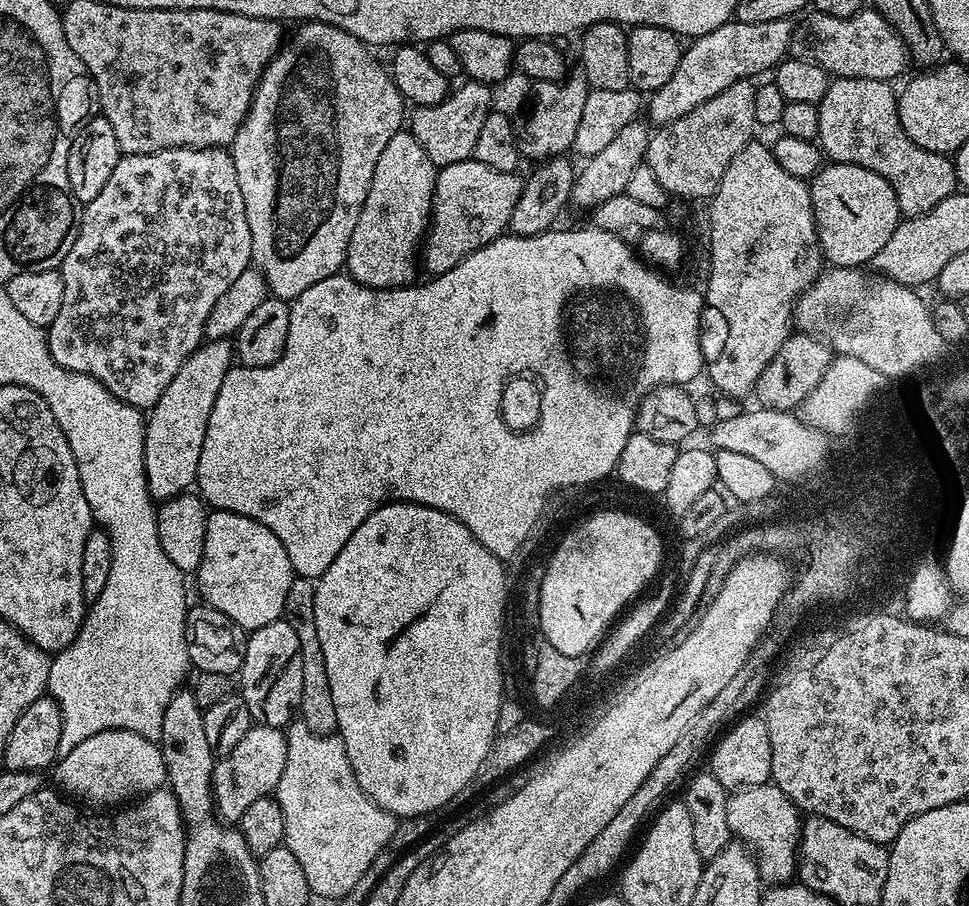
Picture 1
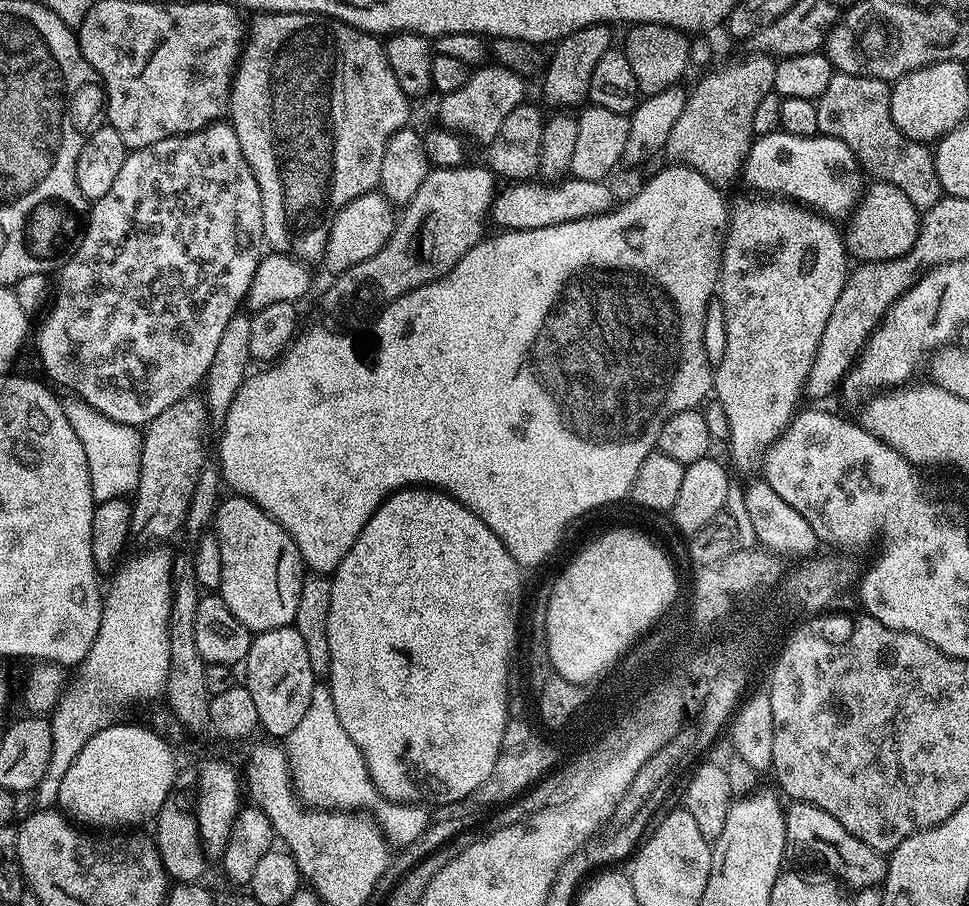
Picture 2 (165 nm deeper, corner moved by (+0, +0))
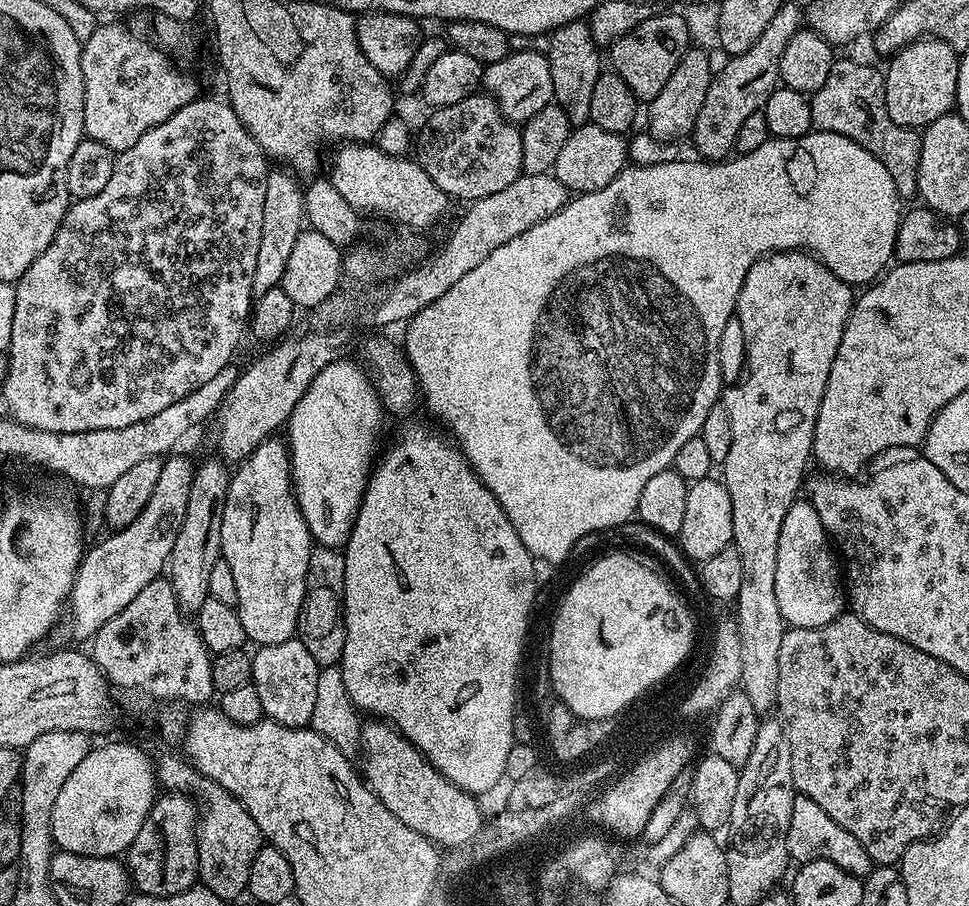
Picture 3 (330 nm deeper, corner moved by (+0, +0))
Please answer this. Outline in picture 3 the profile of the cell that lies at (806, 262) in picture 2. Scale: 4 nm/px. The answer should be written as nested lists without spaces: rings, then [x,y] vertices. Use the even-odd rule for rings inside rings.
[[[803,250],[769,252],[754,261],[736,299],[734,316],[738,324],[740,320],[740,332],[744,335],[744,377],[733,388],[725,387],[722,392],[722,402],[730,414],[733,432],[730,454],[726,454],[722,465],[722,479],[730,494],[734,514],[732,544],[742,558],[743,591],[736,597],[741,603],[745,647],[744,679],[740,688],[750,698],[750,706],[757,714],[771,713],[776,707],[778,650],[782,650],[782,638],[786,631],[786,623],[774,594],[779,532],[787,512],[801,495],[806,480],[804,467],[808,460],[810,464],[812,456],[812,440],[816,436],[822,394],[826,390],[830,366],[834,366],[834,354],[838,354],[838,342],[842,342],[853,303],[853,285],[842,282],[838,274]]]

